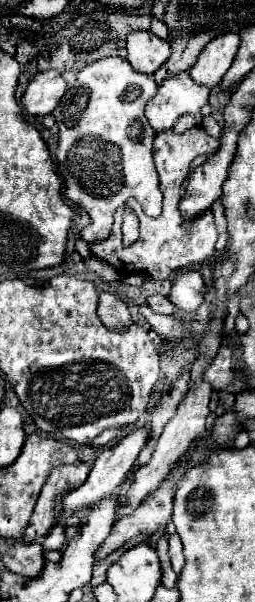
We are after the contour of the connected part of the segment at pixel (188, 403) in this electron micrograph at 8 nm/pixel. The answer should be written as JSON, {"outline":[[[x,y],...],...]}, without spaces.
{"outline":[[[201,378],[189,388],[187,396],[183,398],[183,402],[177,408],[177,414],[163,428],[163,434],[157,440],[157,446],[153,450],[151,460],[145,466],[139,466],[139,470],[135,472],[135,480],[133,480],[131,490],[127,494],[127,502],[117,512],[117,516],[125,516],[127,512],[133,512],[139,506],[139,500],[143,500],[143,496],[147,496],[149,492],[153,492],[159,486],[159,480],[163,480],[163,476],[167,476],[167,472],[171,470],[171,464],[175,464],[179,460],[179,456],[191,446],[191,442],[197,436],[203,436],[205,434],[205,424],[207,424],[207,416],[209,416],[209,396],[211,396],[211,386],[209,384],[203,384]]]}

